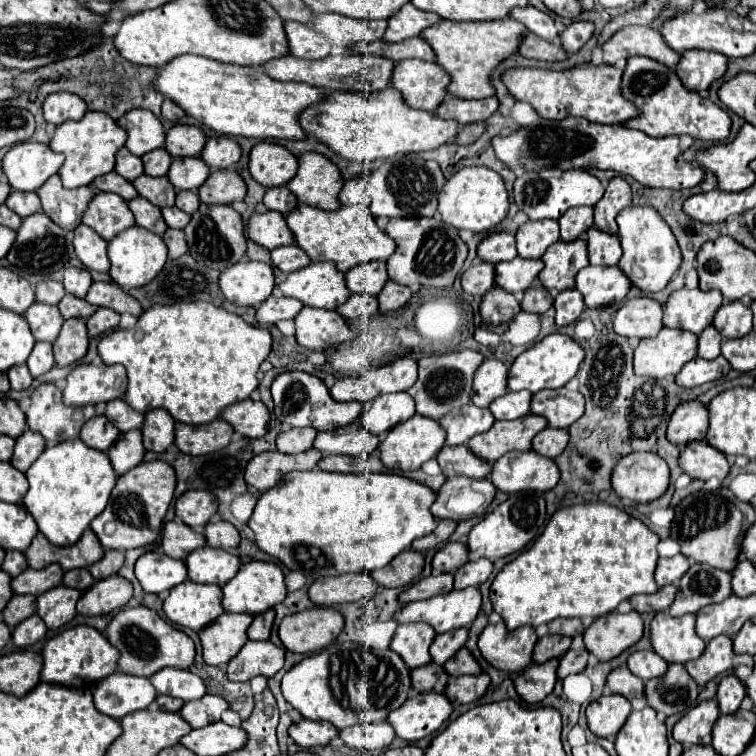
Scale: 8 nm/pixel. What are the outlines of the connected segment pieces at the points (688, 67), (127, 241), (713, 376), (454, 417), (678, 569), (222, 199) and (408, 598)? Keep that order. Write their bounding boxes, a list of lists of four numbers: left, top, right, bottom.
[[672,51,726,91],[108,225,166,289],[676,357,730,389],[440,405,494,445],[656,555,688,587],[198,169,246,205],[400,573,454,603]]

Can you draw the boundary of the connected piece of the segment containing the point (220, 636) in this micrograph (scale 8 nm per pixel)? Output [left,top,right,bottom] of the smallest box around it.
[200,613,252,665]

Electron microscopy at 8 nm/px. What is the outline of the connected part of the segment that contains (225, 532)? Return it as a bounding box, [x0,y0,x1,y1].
[204,521,240,549]

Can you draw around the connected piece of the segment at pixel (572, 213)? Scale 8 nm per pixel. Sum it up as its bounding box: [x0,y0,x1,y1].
[558,207,592,241]

